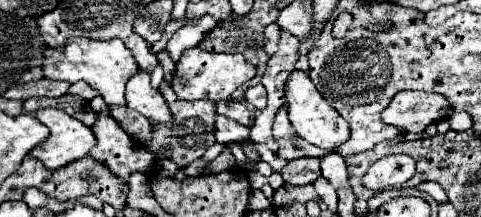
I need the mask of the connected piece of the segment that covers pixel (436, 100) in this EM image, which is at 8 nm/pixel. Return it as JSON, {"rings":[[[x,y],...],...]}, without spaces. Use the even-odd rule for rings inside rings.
{"rings":[[[400,91],[384,109],[382,119],[404,133],[422,133],[430,123],[436,123],[448,107],[448,101],[438,93]]]}

